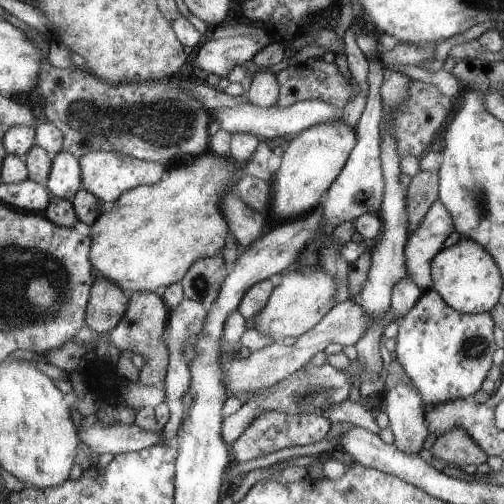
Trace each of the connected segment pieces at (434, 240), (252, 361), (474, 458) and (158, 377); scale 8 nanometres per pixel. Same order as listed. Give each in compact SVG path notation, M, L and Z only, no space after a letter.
M438 199L426 212L420 226L407 237L405 249L407 277L412 278L423 293L433 289L432 260L445 248L446 239L454 232L452 216Z
M348 299L338 303L314 329L302 334L302 337L298 337L295 345L285 346L281 342L275 342L252 352L248 358L231 361L225 370L228 392L240 394L240 392L256 392L256 390L268 389L280 380L288 378L290 374L309 365L310 359L319 352L323 352L328 344L340 344L342 347L356 344L368 328L370 328L370 318L366 316L366 312L358 300L352 302L351 299Z
M458 426L446 430L438 437L431 451L435 458L462 470L468 465L478 467L488 459L486 452L472 440L472 436Z
M138 292L129 294L129 308L125 317L115 329L106 333L109 342L120 352L130 351L134 355L141 355L144 358L144 366L140 371L139 384L144 386L160 386L165 382L167 376L169 352L164 335L169 318L169 309L164 300L157 296L155 292Z

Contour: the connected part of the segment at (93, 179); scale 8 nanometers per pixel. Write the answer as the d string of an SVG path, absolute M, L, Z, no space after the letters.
M93 151L80 159L82 166L82 188L104 202L117 202L128 190L142 185L154 185L165 176L168 168L161 163L144 161L115 151Z

